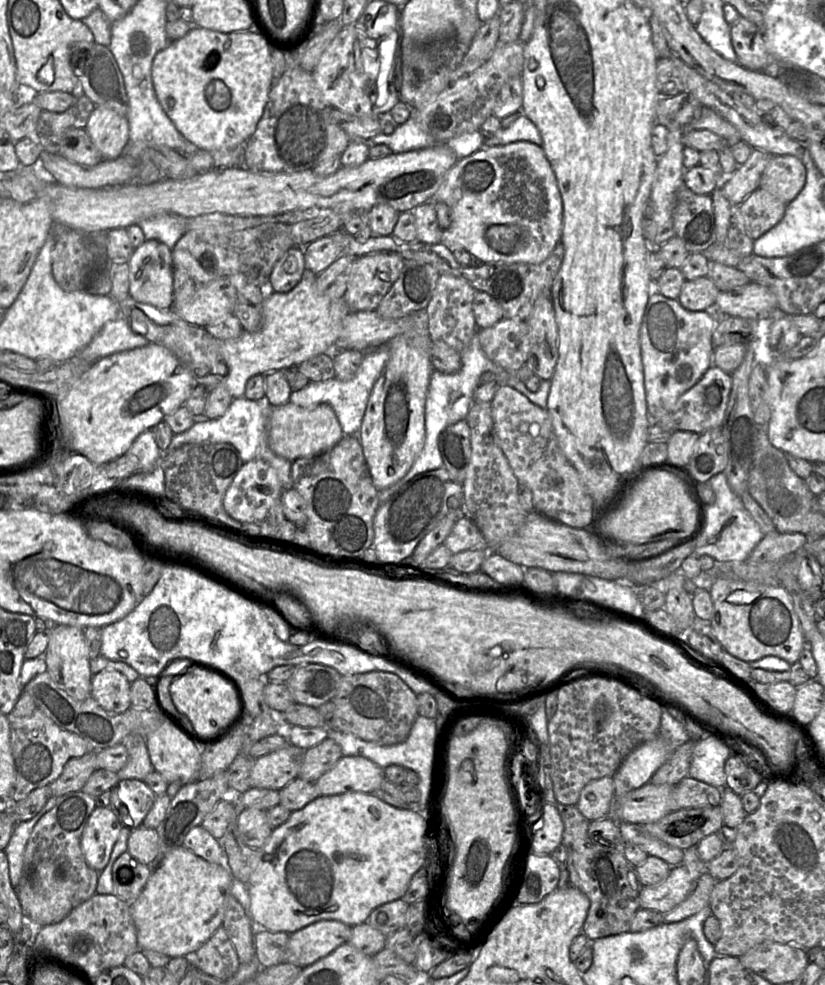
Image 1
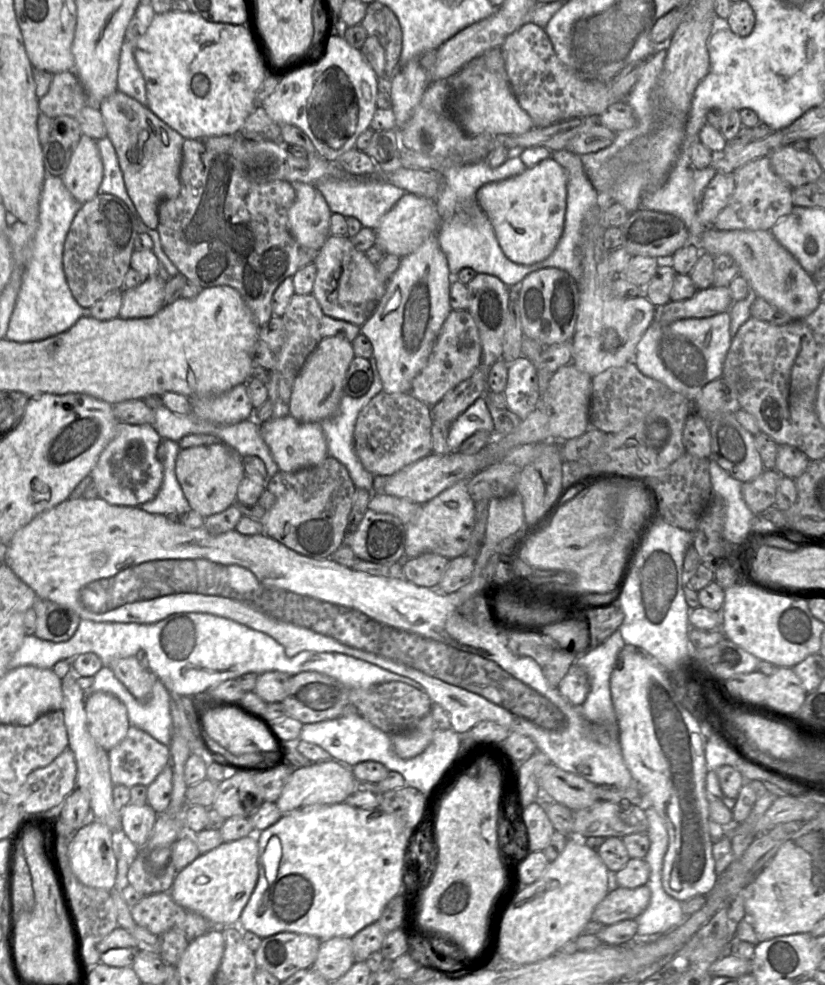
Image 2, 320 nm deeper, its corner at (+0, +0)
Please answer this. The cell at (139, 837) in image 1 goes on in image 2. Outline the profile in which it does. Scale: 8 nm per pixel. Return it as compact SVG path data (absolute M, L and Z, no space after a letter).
M129 803L120 812L120 829L137 847L146 844L158 814L146 804Z

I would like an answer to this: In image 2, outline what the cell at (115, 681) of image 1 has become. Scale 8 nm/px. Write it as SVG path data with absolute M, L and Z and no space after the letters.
M95 692L85 700L87 728L93 739L105 751L117 746L130 727L125 705L115 696Z

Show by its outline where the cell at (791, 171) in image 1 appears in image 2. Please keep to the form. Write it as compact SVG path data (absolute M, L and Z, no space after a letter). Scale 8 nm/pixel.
M768 156L741 166L734 172L735 189L727 206L718 214L710 228L717 230L770 230L778 219L793 208L793 188L780 178Z

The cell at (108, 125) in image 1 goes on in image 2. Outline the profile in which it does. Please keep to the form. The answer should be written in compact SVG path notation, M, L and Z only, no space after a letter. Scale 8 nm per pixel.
M82 134L66 171L60 176L65 187L83 205L99 193L103 175L97 140Z

